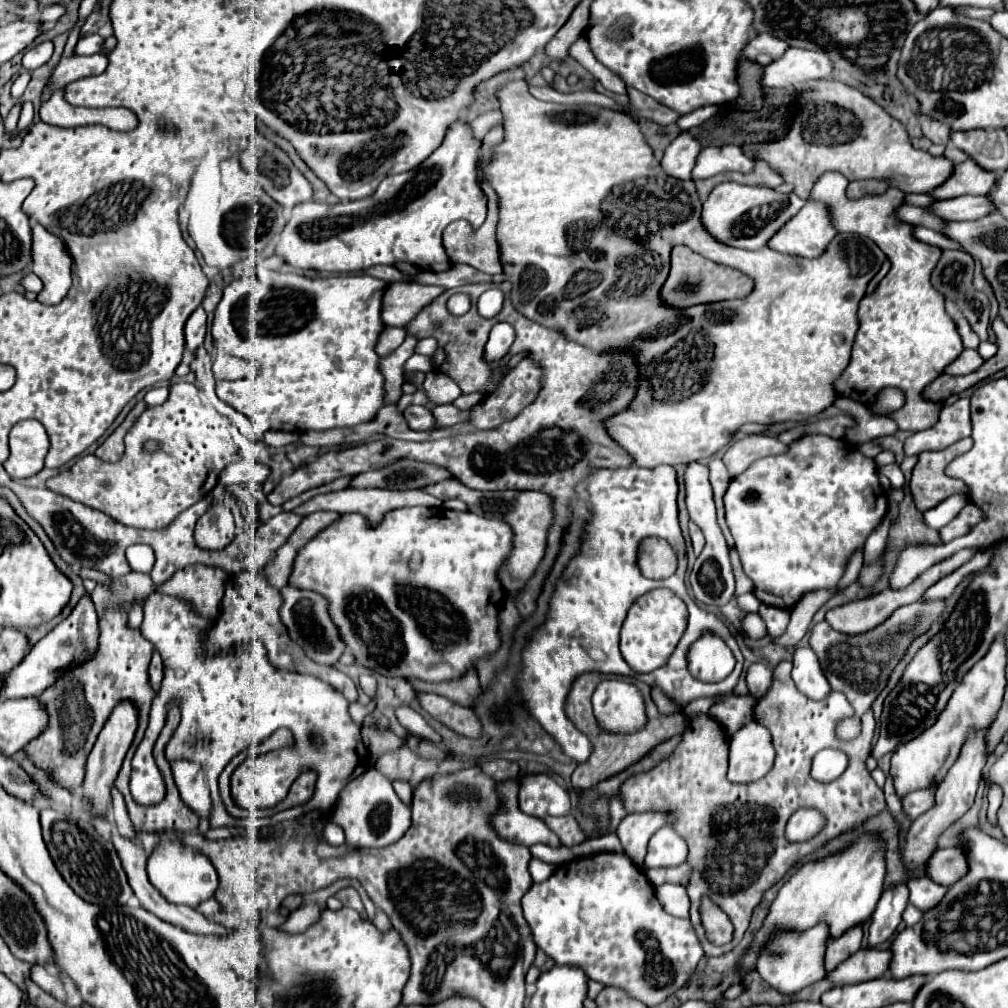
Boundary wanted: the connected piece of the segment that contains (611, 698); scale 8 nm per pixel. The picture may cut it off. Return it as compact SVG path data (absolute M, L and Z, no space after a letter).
M602 681L592 695L598 725L612 733L634 733L644 727L644 701L638 689L624 681Z

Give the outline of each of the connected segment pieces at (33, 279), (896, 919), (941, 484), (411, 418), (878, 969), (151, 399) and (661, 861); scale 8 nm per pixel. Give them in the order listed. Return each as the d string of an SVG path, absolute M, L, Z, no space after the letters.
M28 273L28 275L24 275L22 277L22 287L26 289L26 291L34 291L34 293L40 293L40 289L42 289L42 281L34 275L34 273Z
M904 883L890 885L884 889L876 911L870 917L870 929L868 929L868 945L874 947L886 939L890 939L896 931L896 927L902 921L902 913L908 905L908 887Z
M958 441L948 449L924 451L918 455L918 463L910 479L910 491L918 511L932 509L954 493L966 493L964 481L948 477L944 469L954 457L970 451L970 447L972 447L970 441Z
M410 405L402 415L406 417L406 421L412 429L430 429L434 425L434 417L432 417L430 409L426 409L422 405Z
M862 949L854 955L850 955L846 961L842 961L834 971L830 971L828 979L834 983L834 987L854 985L854 983L876 979L886 973L890 957L892 957L890 951Z
M168 385L154 387L154 389L150 389L150 391L146 393L146 397L144 397L144 401L146 401L148 407L152 407L152 405L160 405L160 403L164 403L166 399L168 399Z
M662 827L648 841L646 867L676 867L686 861L686 843L672 827Z

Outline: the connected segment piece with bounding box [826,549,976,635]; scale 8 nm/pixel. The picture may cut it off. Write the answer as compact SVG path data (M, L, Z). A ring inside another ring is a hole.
M962 549L962 551L954 553L952 557L948 557L948 559L940 561L940 563L932 565L930 569L926 569L916 581L912 581L912 583L910 583L908 587L904 587L904 589L886 589L886 591L880 591L878 595L872 595L872 597L868 597L868 599L852 601L852 603L846 603L846 605L842 605L842 607L830 609L830 611L826 613L826 621L828 621L828 625L830 625L832 629L842 631L842 633L846 633L846 635L862 635L862 633L868 633L870 629L874 629L874 625L880 625L882 621L886 621L898 607L918 601L920 595L922 595L930 585L934 585L934 583L936 583L938 579L942 579L944 575L956 571L960 565L964 565L966 561L970 561L974 555L976 555L976 549Z

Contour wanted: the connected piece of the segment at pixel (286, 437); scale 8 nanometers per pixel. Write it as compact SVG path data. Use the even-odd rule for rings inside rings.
M268 431L264 435L264 441L272 447L284 447L284 445L290 445L294 441L298 441L298 435L294 433L282 433L282 431Z

